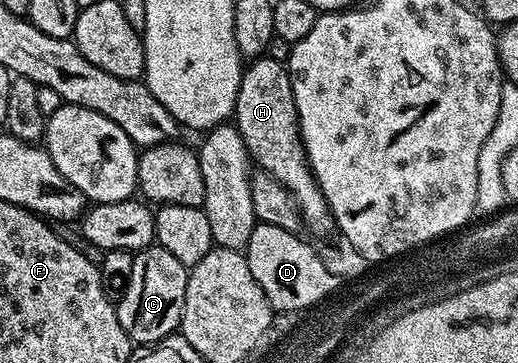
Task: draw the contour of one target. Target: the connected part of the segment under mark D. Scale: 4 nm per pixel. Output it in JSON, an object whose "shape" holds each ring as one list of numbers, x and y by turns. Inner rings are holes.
{"shape":[[262,223,256,224,253,235,249,235,245,250,249,271,253,271,253,279,257,279,261,291,265,291,272,310,280,314,296,314,300,305,324,301,336,292,330,267,323,262,322,255,301,238,299,233]]}

